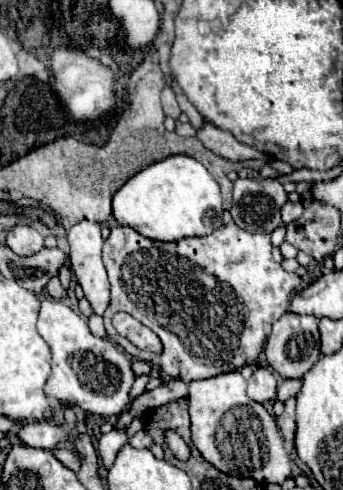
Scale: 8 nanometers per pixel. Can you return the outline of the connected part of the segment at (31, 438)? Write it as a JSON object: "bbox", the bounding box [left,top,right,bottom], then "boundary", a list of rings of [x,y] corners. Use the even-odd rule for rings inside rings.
{"bbox":[19,401,77,449],"boundary":[[[60,401],[60,404],[64,408],[65,421],[61,425],[55,425],[49,421],[27,423],[19,431],[19,437],[25,445],[37,447],[37,449],[55,449],[57,443],[71,437],[71,433],[77,429],[77,417],[75,417],[72,406],[64,401]]]}

